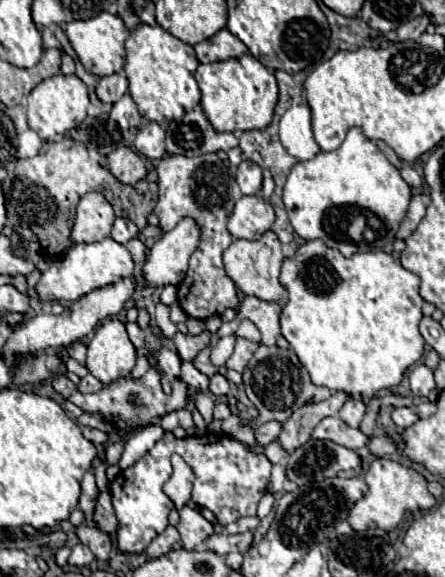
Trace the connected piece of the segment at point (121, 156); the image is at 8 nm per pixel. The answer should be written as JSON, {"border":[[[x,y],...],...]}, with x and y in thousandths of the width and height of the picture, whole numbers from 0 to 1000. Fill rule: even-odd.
{"border":[[[272,253],[272,256],[254,260],[240,270],[240,277],[245,277],[249,302],[276,319],[303,319],[303,315],[312,315],[330,305],[326,277],[285,253]]]}

